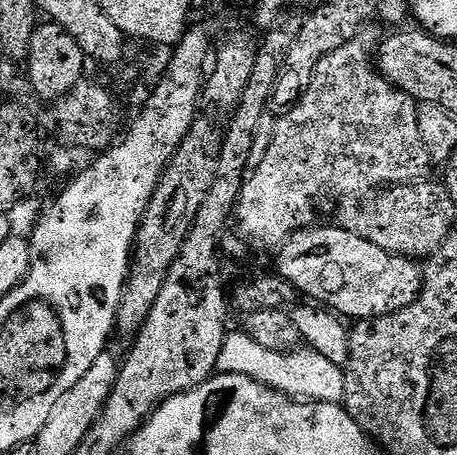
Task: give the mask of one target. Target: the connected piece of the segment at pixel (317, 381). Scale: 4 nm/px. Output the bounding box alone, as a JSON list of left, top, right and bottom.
[218,330,347,404]

